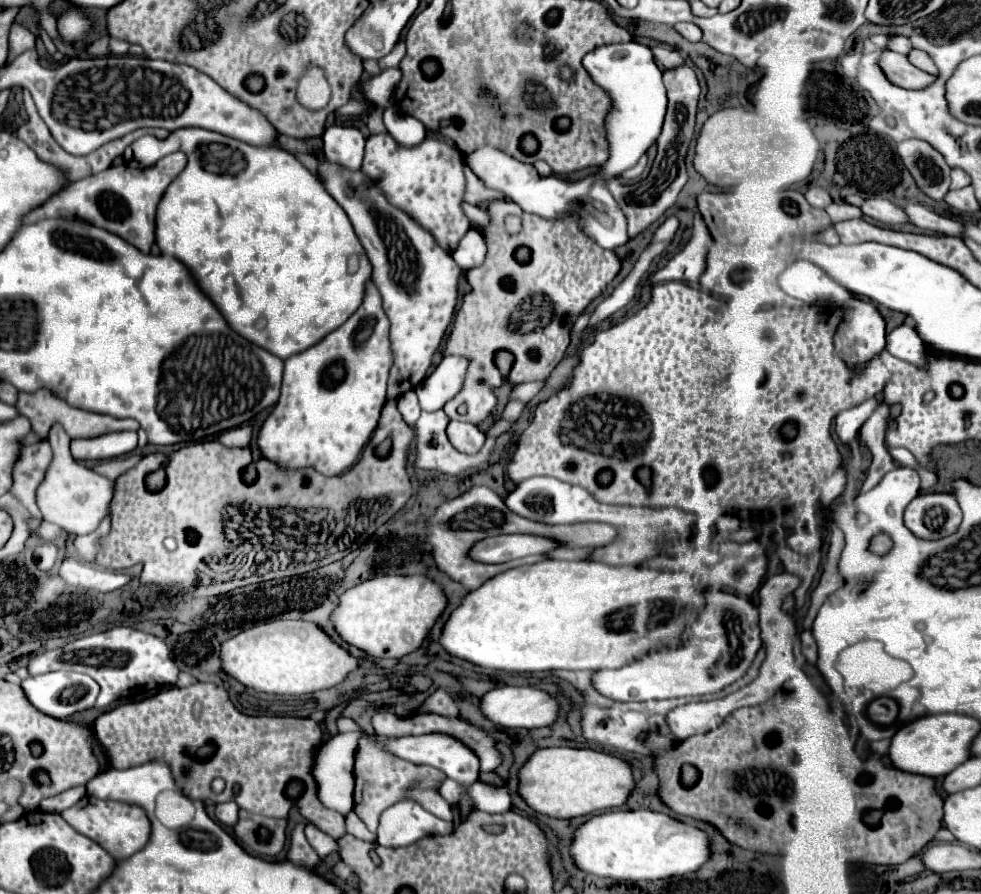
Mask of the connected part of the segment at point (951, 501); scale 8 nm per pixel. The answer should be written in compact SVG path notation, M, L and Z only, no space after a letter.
M918 494L904 512L906 528L922 540L942 540L958 530L962 510L952 494Z

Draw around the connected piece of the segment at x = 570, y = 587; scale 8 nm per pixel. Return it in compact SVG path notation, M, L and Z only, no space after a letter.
M542 560L530 566L506 570L486 580L480 588L468 592L462 598L462 604L448 616L440 634L440 646L450 656L474 666L516 674L620 668L622 664L642 656L642 652L658 648L658 644L672 648L676 636L684 630L690 618L694 618L692 612L698 614L700 606L700 592L692 576L684 572L658 572L642 566L610 568L588 560Z

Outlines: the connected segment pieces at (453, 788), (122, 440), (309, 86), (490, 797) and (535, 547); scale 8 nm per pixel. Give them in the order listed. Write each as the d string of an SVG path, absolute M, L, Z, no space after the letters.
M446 778L440 786L440 794L446 798L448 796L448 802L458 802L460 800L460 794L462 794L462 786L458 786L454 780Z
M112 432L90 440L72 440L70 450L76 460L106 460L132 452L138 446L136 432Z
M310 66L298 84L298 102L308 110L322 110L330 100L330 86L320 68Z
M478 780L466 792L472 796L476 808L480 808L482 812L500 814L500 812L510 810L510 796L508 796L506 788L494 788L494 786L488 786Z
M510 534L510 536L492 536L484 538L470 548L470 558L474 562L498 564L514 558L524 558L530 554L546 554L558 544L550 538L528 536L528 534Z

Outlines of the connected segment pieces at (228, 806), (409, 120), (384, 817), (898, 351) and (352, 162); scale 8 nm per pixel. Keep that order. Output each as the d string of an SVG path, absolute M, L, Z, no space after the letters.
M224 802L216 806L216 818L224 824L224 826L234 826L238 822L238 806L236 802Z
M398 108L384 110L384 126L388 134L394 136L394 140L404 148L414 148L426 138L424 124L408 114L400 114Z
M404 800L382 813L376 841L384 847L398 848L416 844L426 836L446 836L452 831L452 823L436 818L420 804Z
M906 324L894 328L888 336L886 336L886 350L900 358L906 360L910 364L922 366L924 364L924 356L926 356L926 346L924 340L918 336L918 332Z
M330 126L324 136L324 158L332 164L344 166L352 172L360 170L364 158L364 136L356 128Z

